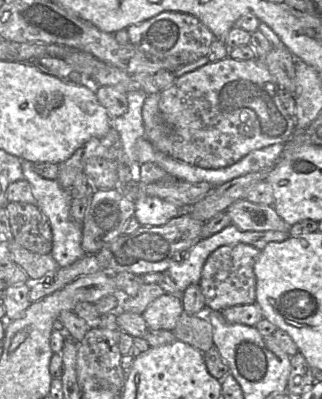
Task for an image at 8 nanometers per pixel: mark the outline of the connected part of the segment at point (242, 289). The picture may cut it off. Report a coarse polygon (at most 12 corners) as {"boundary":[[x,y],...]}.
{"boundary":[[225,245],[198,282],[205,308],[256,302],[260,249]]}

